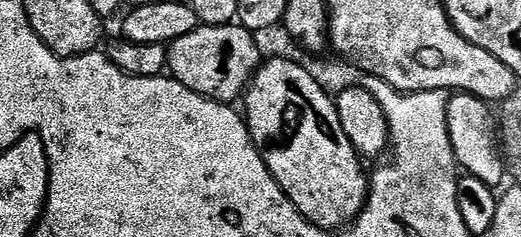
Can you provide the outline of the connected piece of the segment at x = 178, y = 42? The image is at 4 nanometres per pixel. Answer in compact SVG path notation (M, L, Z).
M235 22L222 25L198 25L190 33L167 44L168 66L171 78L177 79L186 89L220 103L231 104L239 100L246 86L262 62L257 36Z

